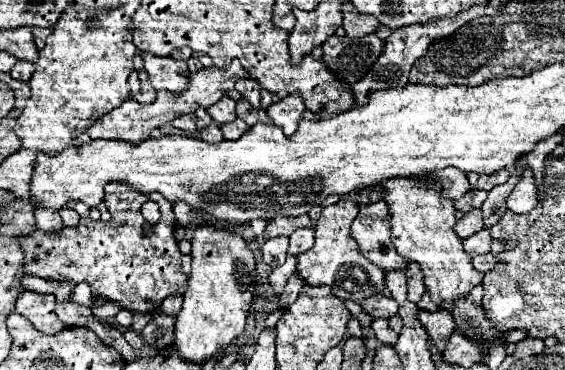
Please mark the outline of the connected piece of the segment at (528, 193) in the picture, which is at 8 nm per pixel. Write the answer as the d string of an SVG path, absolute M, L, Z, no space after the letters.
M521 157L519 163L521 163L521 175L517 185L507 197L507 209L513 213L529 213L537 205L537 185L525 157Z

